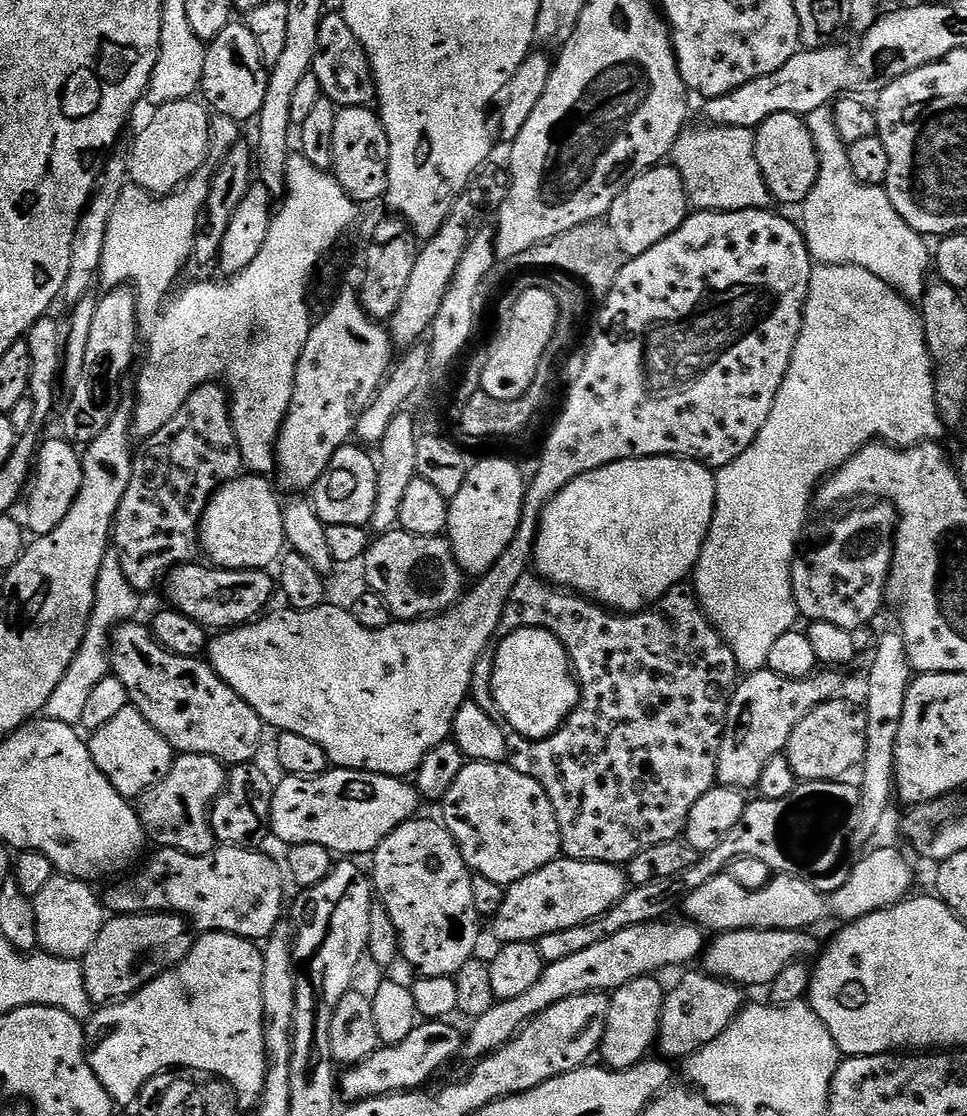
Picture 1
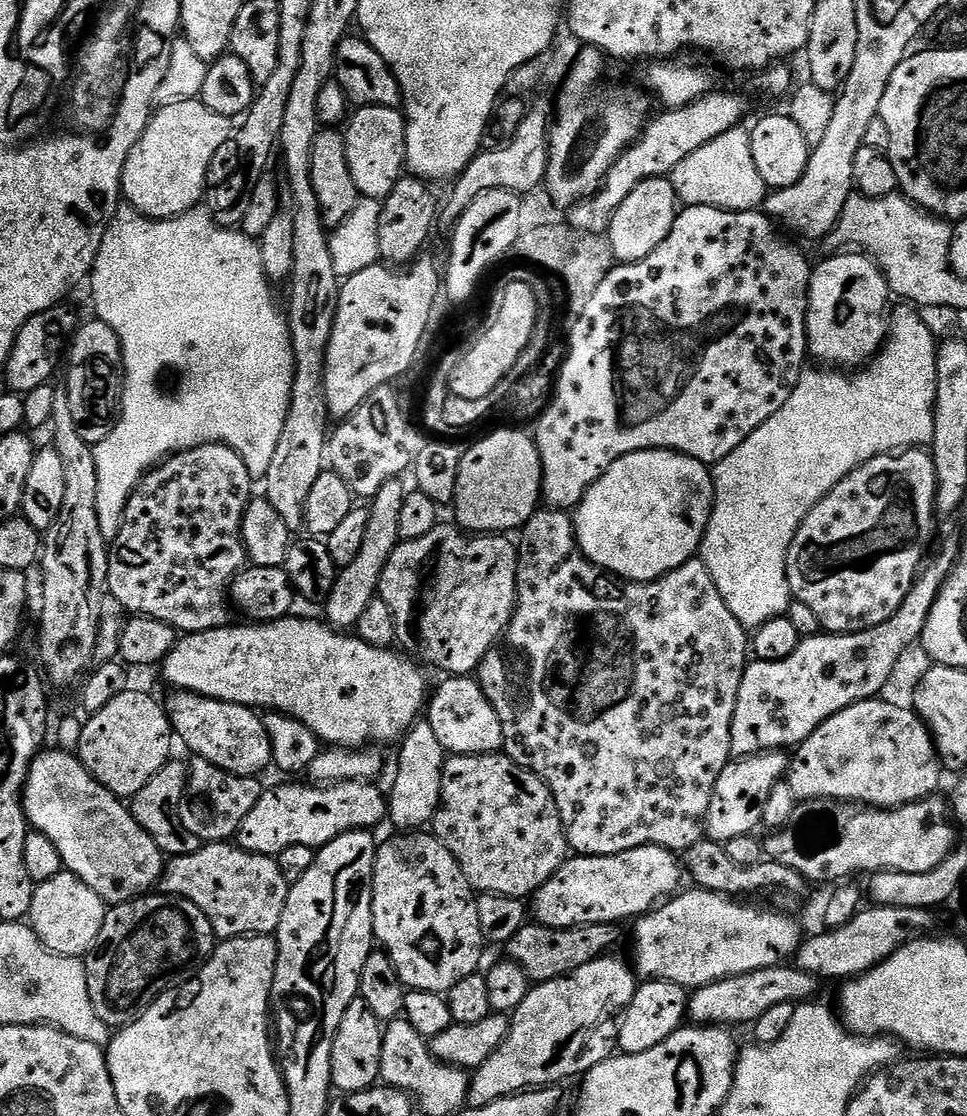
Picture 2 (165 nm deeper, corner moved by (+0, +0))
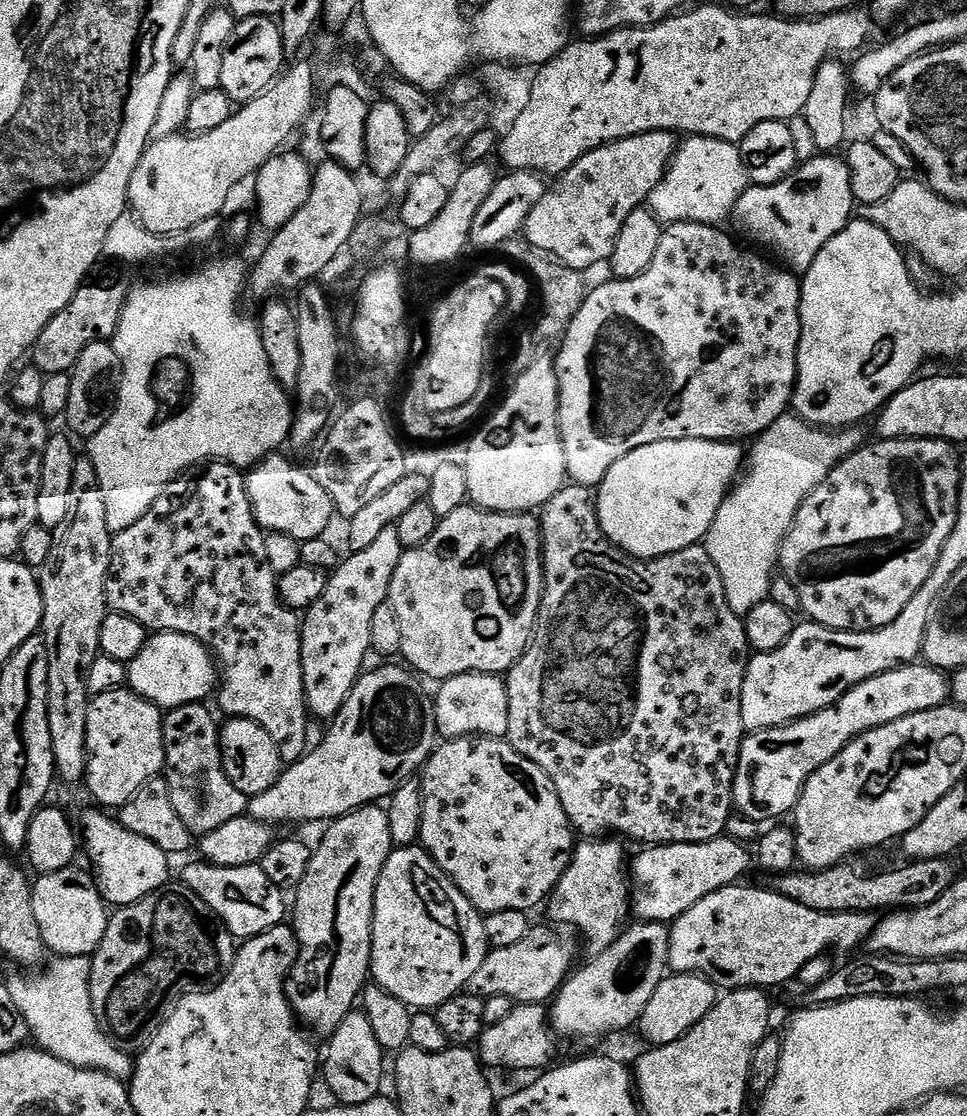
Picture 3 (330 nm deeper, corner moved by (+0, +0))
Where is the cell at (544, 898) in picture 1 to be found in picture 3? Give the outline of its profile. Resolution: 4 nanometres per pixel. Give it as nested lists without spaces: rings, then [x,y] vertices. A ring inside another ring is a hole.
[[[727,838],[697,844],[658,844],[643,851],[630,864],[630,908],[640,920],[677,920],[694,902],[702,902],[706,894],[743,881],[748,860],[750,864],[749,849]]]

